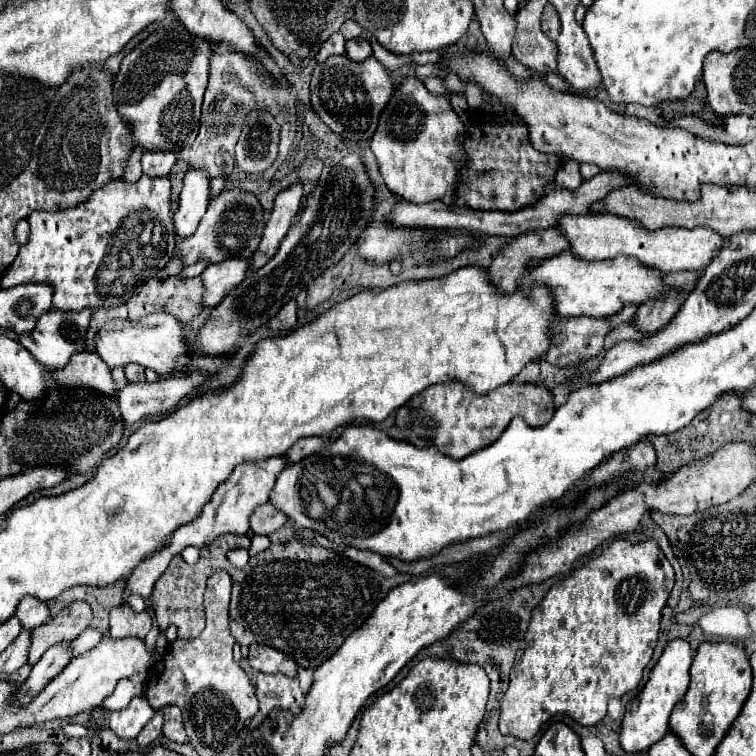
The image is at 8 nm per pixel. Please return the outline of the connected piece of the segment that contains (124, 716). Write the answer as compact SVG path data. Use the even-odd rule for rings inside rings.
M136 696L126 708L110 712L110 730L124 740L132 740L140 734L140 730L146 726L146 722L152 716L154 710L148 704L148 700L144 700L144 696Z

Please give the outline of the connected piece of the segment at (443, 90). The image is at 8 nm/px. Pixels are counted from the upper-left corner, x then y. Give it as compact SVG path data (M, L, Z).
M428 77L423 82L428 91L434 95L448 95L448 93L449 95L452 94L451 91L448 92L448 89L445 87L443 81L436 77Z

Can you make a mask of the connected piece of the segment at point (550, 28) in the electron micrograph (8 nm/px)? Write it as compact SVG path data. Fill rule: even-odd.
M550 2L544 6L544 12L542 12L542 30L548 32L550 40L556 40L560 34L560 18L556 8Z

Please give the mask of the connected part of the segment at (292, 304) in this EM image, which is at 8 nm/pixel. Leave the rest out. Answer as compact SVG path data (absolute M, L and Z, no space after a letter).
M290 300L270 322L268 328L270 330L294 330L296 328L296 320L298 320L298 304L296 300Z

